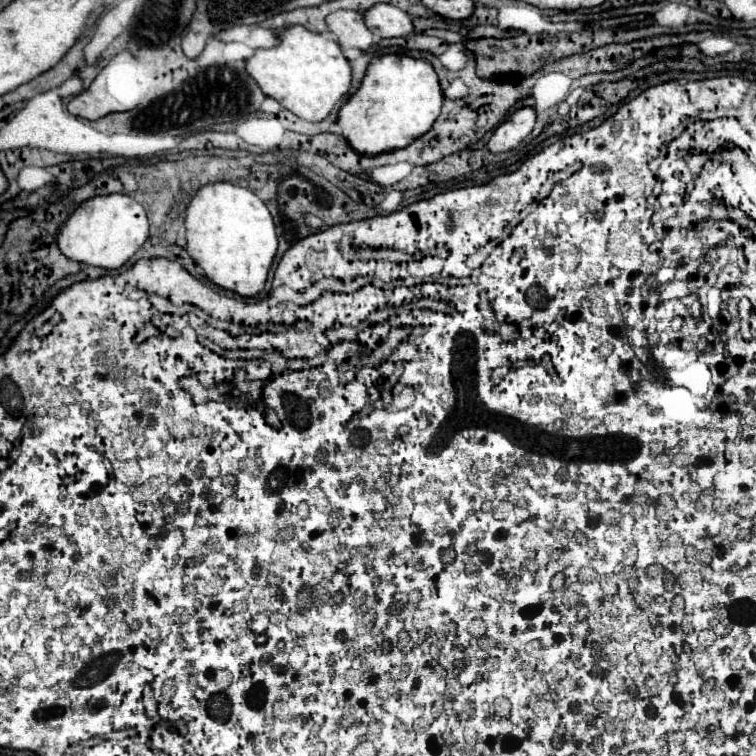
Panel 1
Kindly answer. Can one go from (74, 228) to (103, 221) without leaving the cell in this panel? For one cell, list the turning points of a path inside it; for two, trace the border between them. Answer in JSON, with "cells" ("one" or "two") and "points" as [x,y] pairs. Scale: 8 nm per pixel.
{"cells":"one","points":[[89,231]]}

